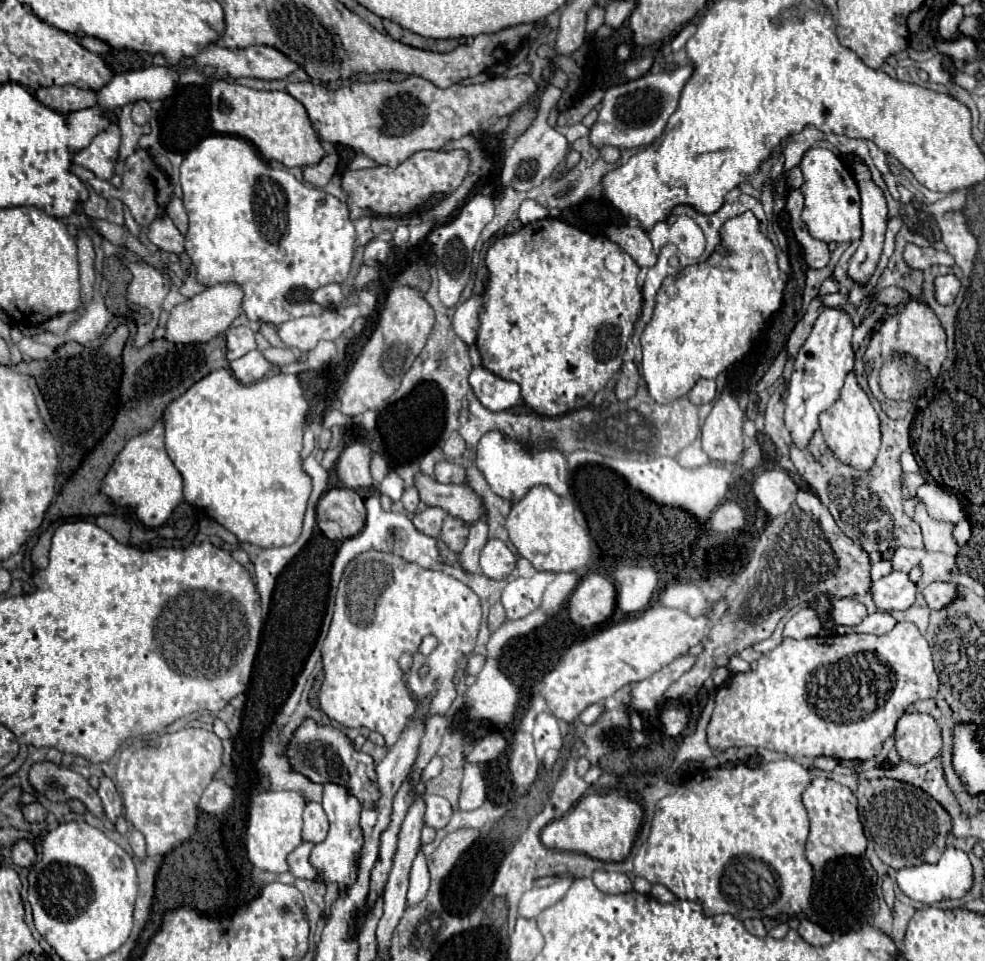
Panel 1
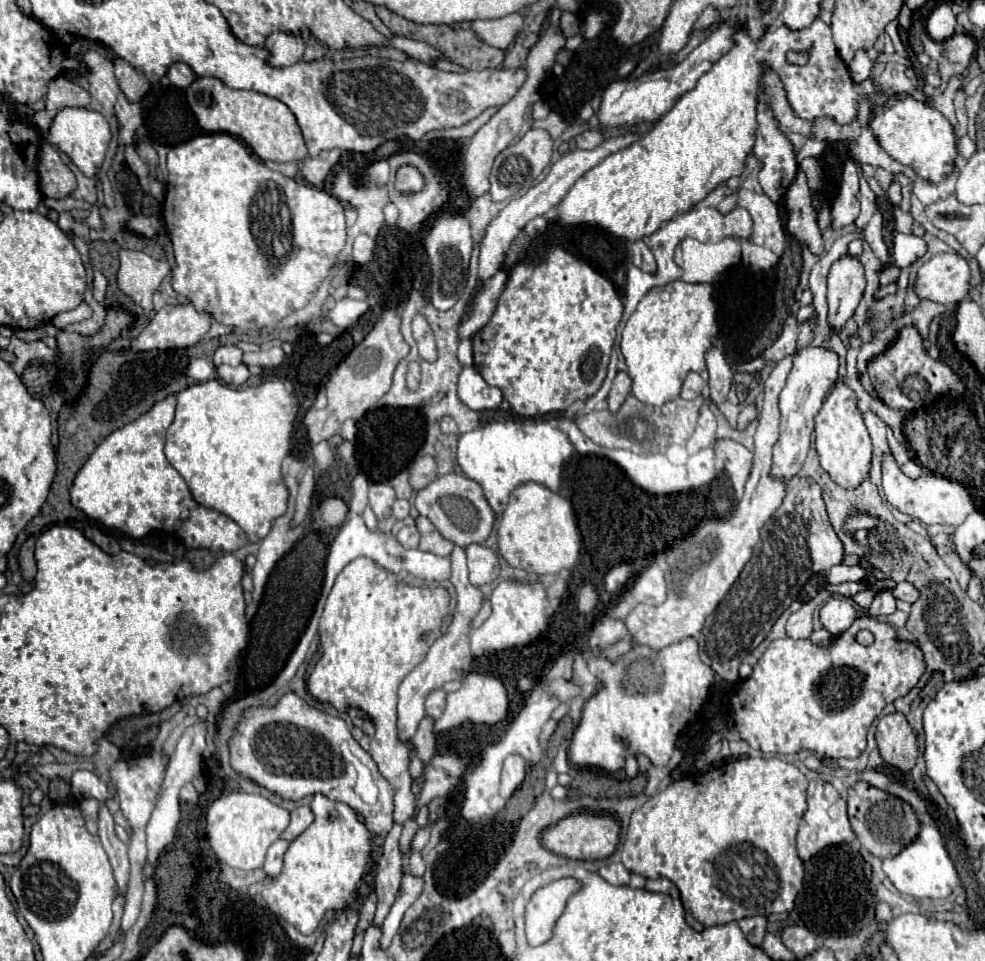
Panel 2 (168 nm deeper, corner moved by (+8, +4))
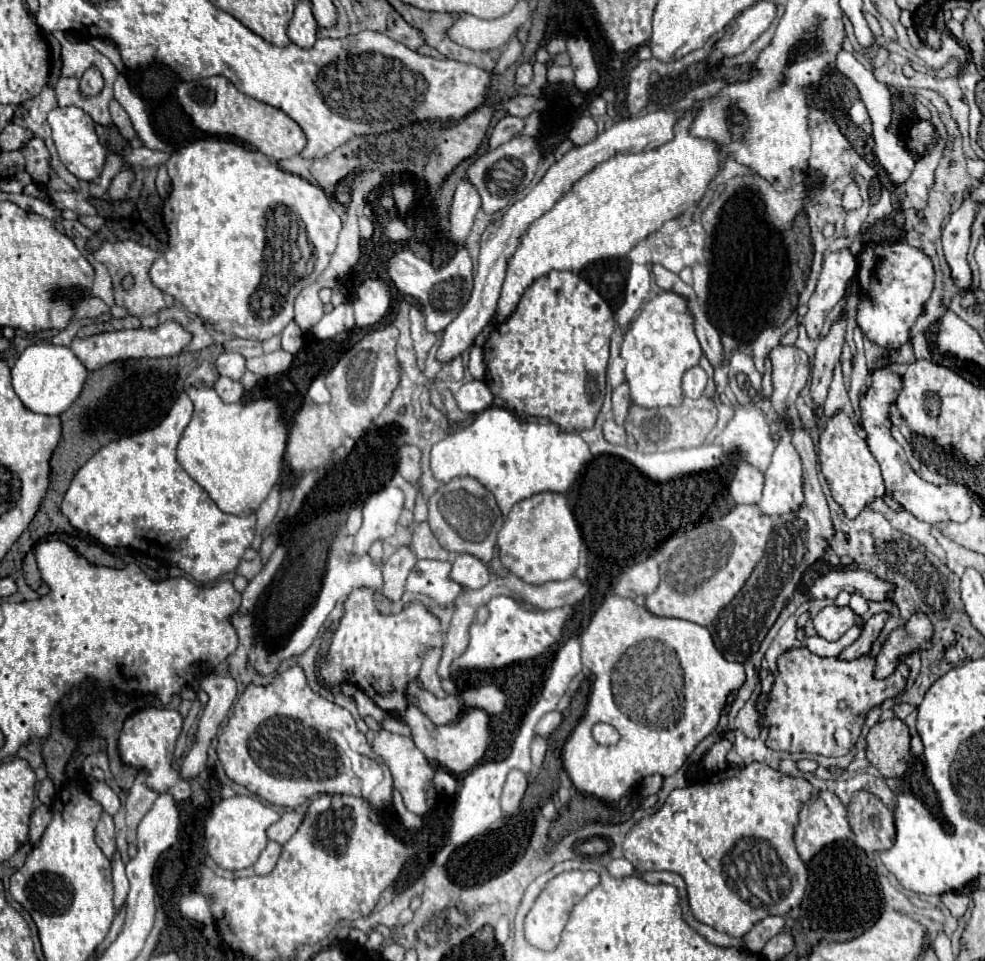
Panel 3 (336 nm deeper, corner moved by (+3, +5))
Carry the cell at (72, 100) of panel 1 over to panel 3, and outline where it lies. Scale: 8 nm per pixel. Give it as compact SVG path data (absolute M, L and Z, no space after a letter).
M88 69L80 79L80 91L84 97L98 95L102 91L102 85L104 85L104 81L96 69Z

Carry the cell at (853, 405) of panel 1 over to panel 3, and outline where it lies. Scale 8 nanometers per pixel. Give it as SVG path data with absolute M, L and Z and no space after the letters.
M836 411L822 427L818 439L818 461L826 475L832 497L848 517L856 517L874 497L884 495L884 481L880 465L876 463L866 439L862 437L856 421L846 411Z

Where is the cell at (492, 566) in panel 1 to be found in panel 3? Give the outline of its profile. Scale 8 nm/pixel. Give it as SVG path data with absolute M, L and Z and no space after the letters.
M462 553L454 565L452 565L452 573L450 577L454 581L458 581L462 587L468 587L468 589L480 589L484 587L492 573L488 569L488 565L484 561L480 561L478 557L470 555L470 553Z

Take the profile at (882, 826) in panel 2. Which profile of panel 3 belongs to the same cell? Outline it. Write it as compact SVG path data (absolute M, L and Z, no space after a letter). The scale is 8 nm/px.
M856 791L852 795L848 819L854 833L854 843L866 853L880 853L894 845L894 813L870 791Z

